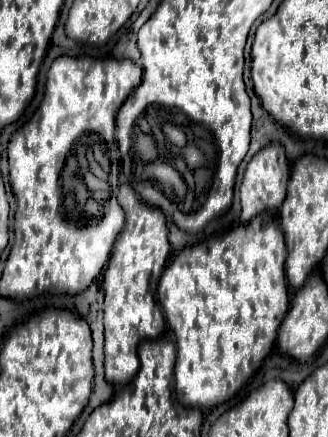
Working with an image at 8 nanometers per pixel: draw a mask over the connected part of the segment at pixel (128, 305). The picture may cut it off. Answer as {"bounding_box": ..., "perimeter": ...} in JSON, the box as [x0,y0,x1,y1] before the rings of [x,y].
{"bounding_box":[103,185,171,385],"perimeter":[[[119,185],[119,205],[125,209],[125,229],[115,241],[111,259],[103,271],[105,291],[105,379],[115,385],[129,383],[139,371],[137,345],[143,339],[155,339],[165,329],[165,317],[159,309],[155,289],[163,267],[171,255],[167,217],[161,209],[143,205],[131,185]]]}

